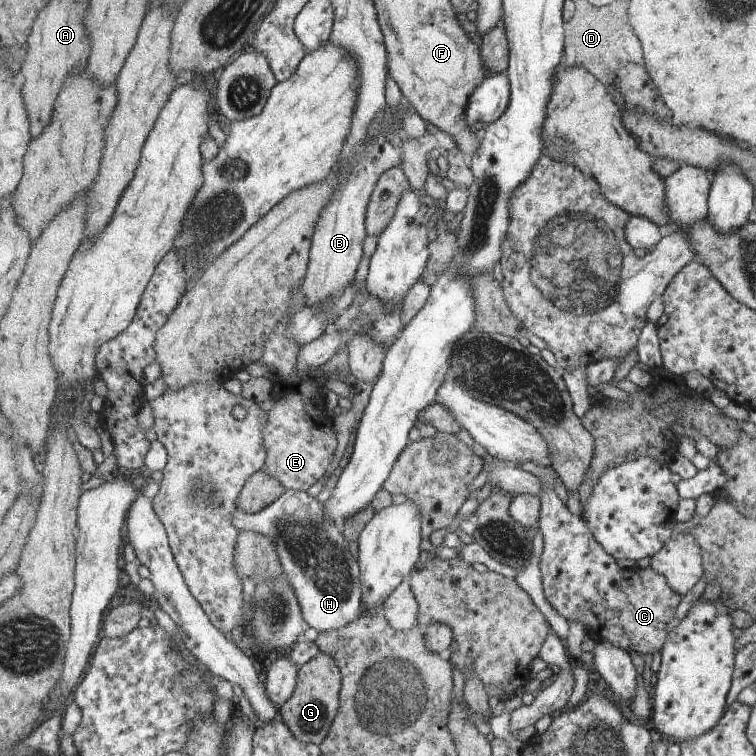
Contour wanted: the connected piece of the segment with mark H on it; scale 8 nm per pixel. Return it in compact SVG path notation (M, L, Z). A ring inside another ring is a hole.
M285 490L285 492L280 496L279 500L272 502L267 508L261 510L258 513L245 512L243 509L237 509L232 516L232 521L234 525L240 531L256 531L267 538L270 538L278 550L278 555L284 568L284 572L288 574L288 581L291 583L293 590L296 592L297 600L300 602L301 608L303 610L304 617L306 618L307 624L313 627L318 632L330 631L340 629L342 626L348 625L353 621L356 621L363 614L362 608L362 592L360 589L360 564L358 558L354 555L354 552L350 549L349 538L345 535L345 531L341 530L327 515L325 503L317 500L316 497L309 496L305 491L298 490Z

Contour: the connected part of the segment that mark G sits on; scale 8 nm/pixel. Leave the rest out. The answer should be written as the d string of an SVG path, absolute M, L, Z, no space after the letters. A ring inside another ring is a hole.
M320 652L312 661L304 664L298 672L298 681L293 696L279 708L279 717L292 733L306 743L318 744L328 737L340 709L342 672L337 661L325 652Z

